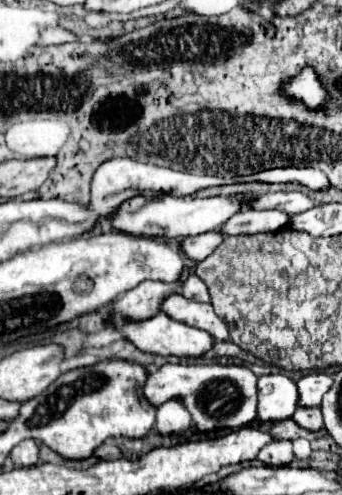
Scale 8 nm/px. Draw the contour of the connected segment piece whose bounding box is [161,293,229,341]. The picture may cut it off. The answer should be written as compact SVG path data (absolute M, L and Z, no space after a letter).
M173 293L163 299L161 311L167 313L175 321L181 321L185 325L191 325L191 327L211 333L217 341L229 339L225 321L215 315L211 303L197 303L197 301L185 299L181 293Z

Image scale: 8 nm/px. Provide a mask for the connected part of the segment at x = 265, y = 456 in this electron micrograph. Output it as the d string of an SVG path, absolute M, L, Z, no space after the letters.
M273 441L269 445L265 445L257 459L263 463L263 465L269 465L269 467L283 467L283 465L289 465L293 461L293 449L291 449L291 441Z

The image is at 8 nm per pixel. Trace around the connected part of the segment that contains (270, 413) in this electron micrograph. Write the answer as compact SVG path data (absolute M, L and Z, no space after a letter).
M263 375L259 377L259 407L257 417L261 421L289 419L297 409L297 385L287 375Z

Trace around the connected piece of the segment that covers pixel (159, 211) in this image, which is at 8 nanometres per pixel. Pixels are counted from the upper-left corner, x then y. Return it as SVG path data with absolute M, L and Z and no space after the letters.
M137 195L133 199L123 201L117 211L107 217L113 229L135 235L135 237L159 237L159 239L183 239L189 235L201 235L207 231L217 231L225 219L235 215L237 211L247 209L247 195L235 195L235 197L207 197L207 199L195 199L195 197L171 197L171 195L159 195L159 197L145 197Z

